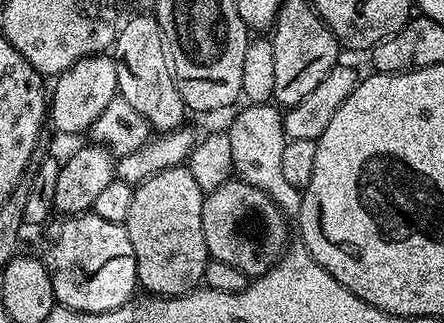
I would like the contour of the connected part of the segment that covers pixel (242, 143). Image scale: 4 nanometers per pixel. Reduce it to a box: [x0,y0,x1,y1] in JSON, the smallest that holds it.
[234,107,297,210]

